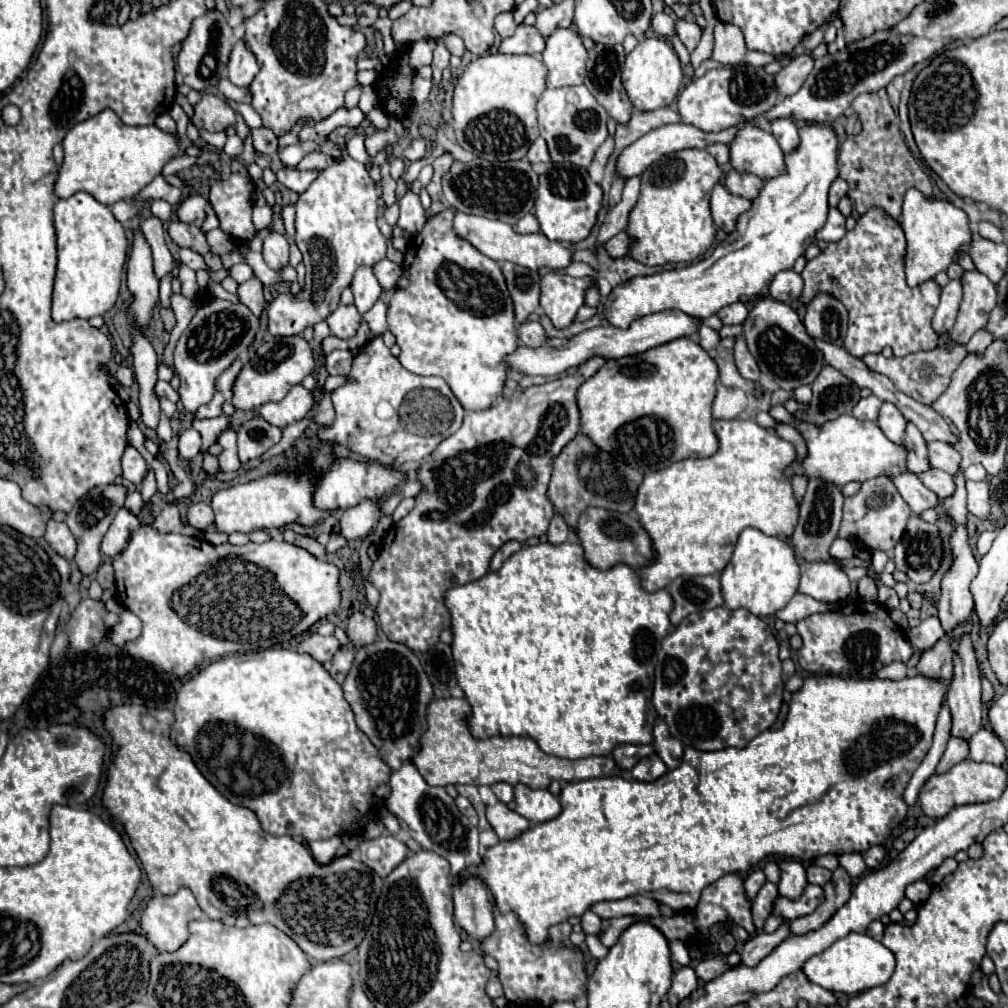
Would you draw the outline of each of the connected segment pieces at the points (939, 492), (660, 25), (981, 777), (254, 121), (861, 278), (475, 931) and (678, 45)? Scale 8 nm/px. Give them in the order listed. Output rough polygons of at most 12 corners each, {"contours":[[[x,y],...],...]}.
{"contours":[[[927,469],[919,479],[941,499],[955,489],[951,475]],[[665,13],[652,17],[651,27],[661,36],[677,36],[674,20]],[[965,759],[919,791],[925,815],[1001,797],[1007,773]],[[228,99],[232,109],[241,114],[250,129],[262,126],[260,115],[249,104]],[[881,207],[801,273],[799,303],[849,311],[853,357],[937,347],[941,287],[905,281],[905,233]],[[479,879],[453,887],[455,921],[475,941],[493,929]],[[663,37],[673,45],[683,65],[689,63],[689,51],[677,37]]]}

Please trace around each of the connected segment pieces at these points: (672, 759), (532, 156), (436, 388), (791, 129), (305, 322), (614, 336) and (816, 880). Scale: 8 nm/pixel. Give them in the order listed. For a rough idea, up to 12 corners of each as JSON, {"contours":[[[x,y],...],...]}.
{"contours":[[[657,719],[653,749],[669,769],[681,763],[683,745]],[[543,137],[535,139],[527,159],[547,163],[549,151]],[[379,335],[331,395],[323,443],[419,463],[461,427],[445,379]],[[793,119],[771,121],[785,153],[799,145],[799,133]],[[335,159],[297,201],[307,267],[265,311],[275,337],[327,321],[385,259],[375,183]],[[661,311],[627,329],[601,325],[563,347],[519,345],[505,357],[523,375],[559,375],[593,355],[639,355],[693,335],[699,319]],[[807,865],[807,881],[825,885],[831,879],[831,871]]]}

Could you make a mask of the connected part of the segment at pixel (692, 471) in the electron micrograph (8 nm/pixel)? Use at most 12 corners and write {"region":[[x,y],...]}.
{"region":[[753,419],[645,475],[645,591],[721,573],[745,527],[789,537],[795,447]]}

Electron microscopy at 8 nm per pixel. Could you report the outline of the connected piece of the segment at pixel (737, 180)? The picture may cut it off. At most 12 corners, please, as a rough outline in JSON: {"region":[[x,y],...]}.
{"region":[[729,171],[723,185],[745,199],[757,197],[763,181],[751,173]]}

